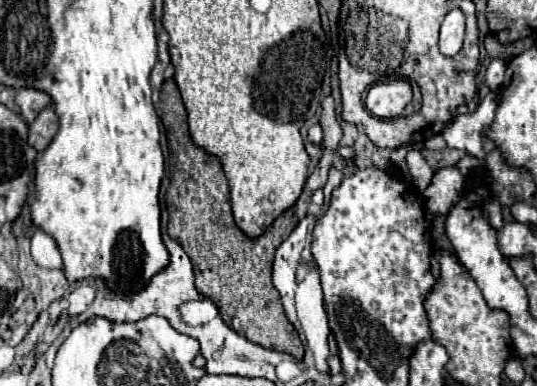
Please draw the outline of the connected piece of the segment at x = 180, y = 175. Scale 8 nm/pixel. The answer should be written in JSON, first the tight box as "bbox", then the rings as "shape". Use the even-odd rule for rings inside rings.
{"bbox":[160,79,342,359],"shape":[[[174,79],[164,81],[160,91],[160,101],[162,101],[162,125],[166,129],[168,147],[170,147],[170,161],[178,169],[172,171],[172,187],[168,187],[166,191],[166,203],[170,207],[168,235],[176,239],[192,259],[194,273],[196,273],[196,289],[200,291],[200,295],[204,295],[218,307],[226,325],[230,325],[238,335],[266,349],[284,351],[294,355],[296,359],[302,359],[304,345],[300,337],[296,337],[294,325],[284,315],[280,295],[272,285],[272,261],[274,261],[274,251],[284,241],[284,235],[288,237],[298,225],[298,219],[306,217],[312,193],[316,189],[322,189],[328,181],[328,171],[332,167],[332,159],[338,149],[338,141],[342,137],[342,127],[336,121],[334,99],[326,97],[321,104],[322,117],[319,123],[324,129],[324,151],[318,167],[308,177],[306,187],[296,203],[296,213],[288,209],[258,239],[246,237],[236,227],[232,217],[232,207],[230,207],[228,181],[222,171],[222,163],[218,161],[216,155],[210,155],[198,145],[194,145],[188,133],[186,109],[182,105],[180,91]]]}

